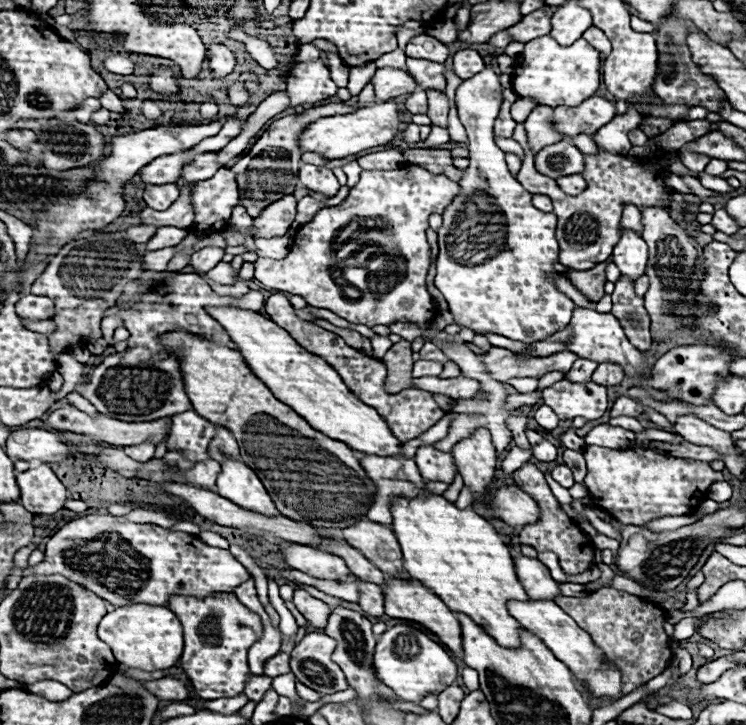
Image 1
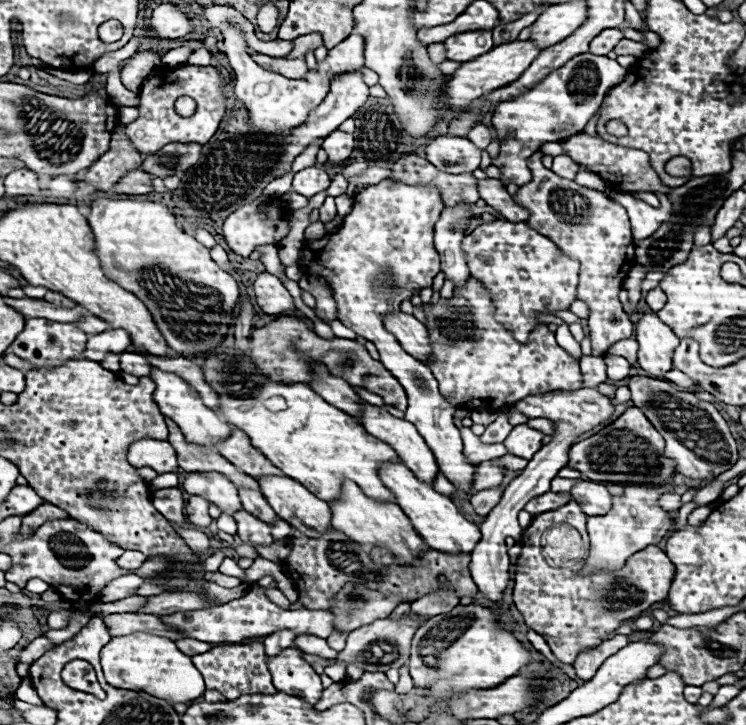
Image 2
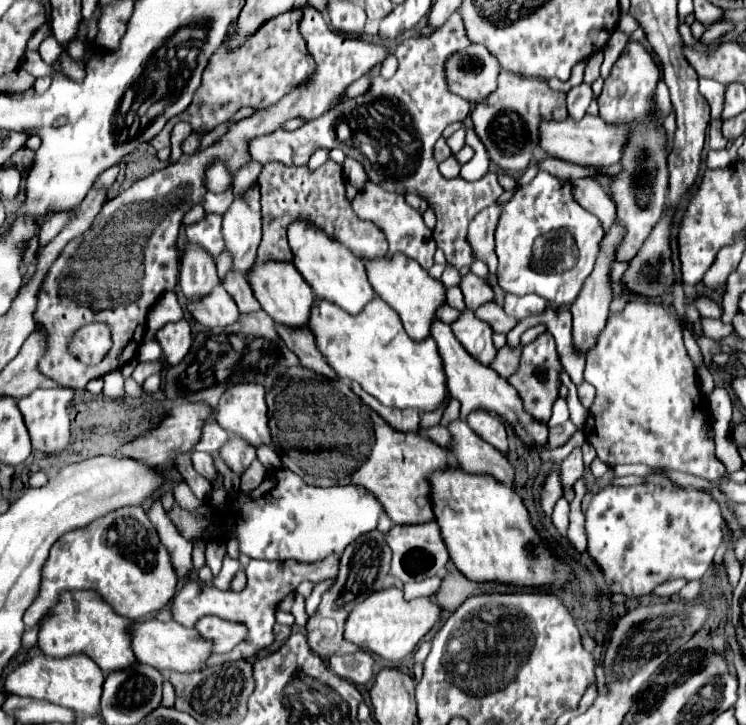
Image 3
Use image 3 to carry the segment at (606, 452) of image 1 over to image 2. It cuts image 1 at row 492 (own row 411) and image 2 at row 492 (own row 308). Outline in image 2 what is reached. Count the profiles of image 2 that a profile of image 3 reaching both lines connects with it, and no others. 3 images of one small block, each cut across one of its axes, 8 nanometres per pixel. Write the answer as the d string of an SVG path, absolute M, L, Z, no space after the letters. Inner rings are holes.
M676 484L664 486L624 486L622 496L612 496L612 508L604 516L588 516L588 534L590 534L590 556L582 574L594 574L600 568L618 570L624 566L626 558L644 550L650 544L658 544L674 526L670 512L660 508L658 500L662 494L674 492Z

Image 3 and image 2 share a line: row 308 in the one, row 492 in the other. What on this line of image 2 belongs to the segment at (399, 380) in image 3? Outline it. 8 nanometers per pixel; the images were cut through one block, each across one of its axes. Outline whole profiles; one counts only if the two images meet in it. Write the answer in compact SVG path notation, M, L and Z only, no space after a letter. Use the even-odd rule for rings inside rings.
M266 382L258 388L256 396L220 396L220 408L230 424L250 436L254 448L258 448L288 478L300 482L318 498L326 502L340 498L340 482L350 478L364 490L364 494L368 494L368 498L376 502L396 502L394 494L380 480L378 466L380 462L398 462L398 454L382 440L370 436L354 416L324 402L324 398L310 386ZM274 396L286 400L284 410L272 412L266 408L266 402Z

